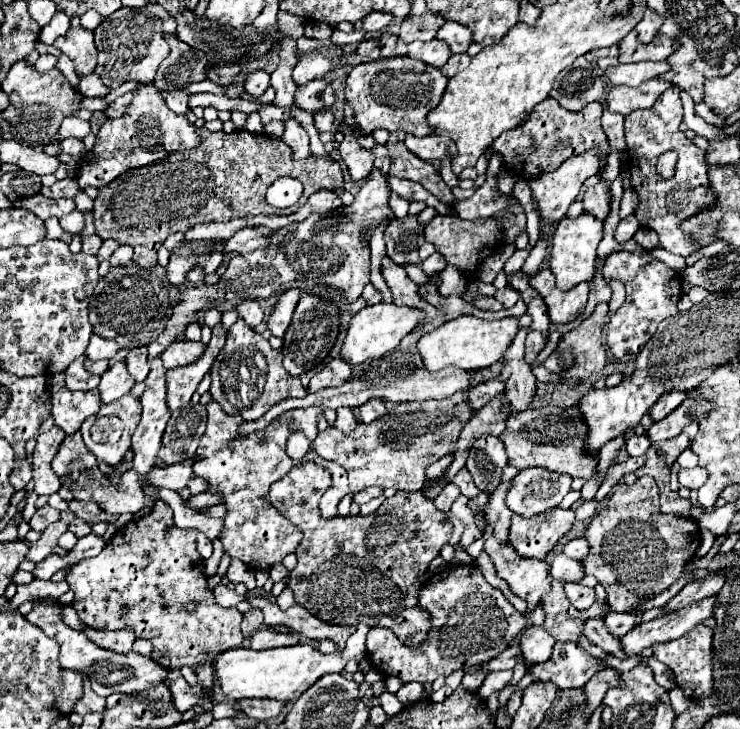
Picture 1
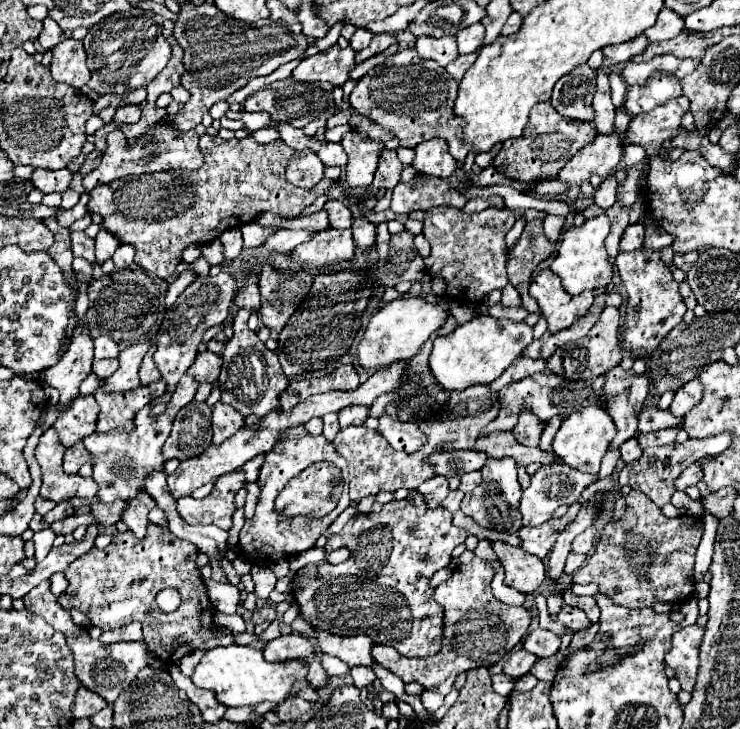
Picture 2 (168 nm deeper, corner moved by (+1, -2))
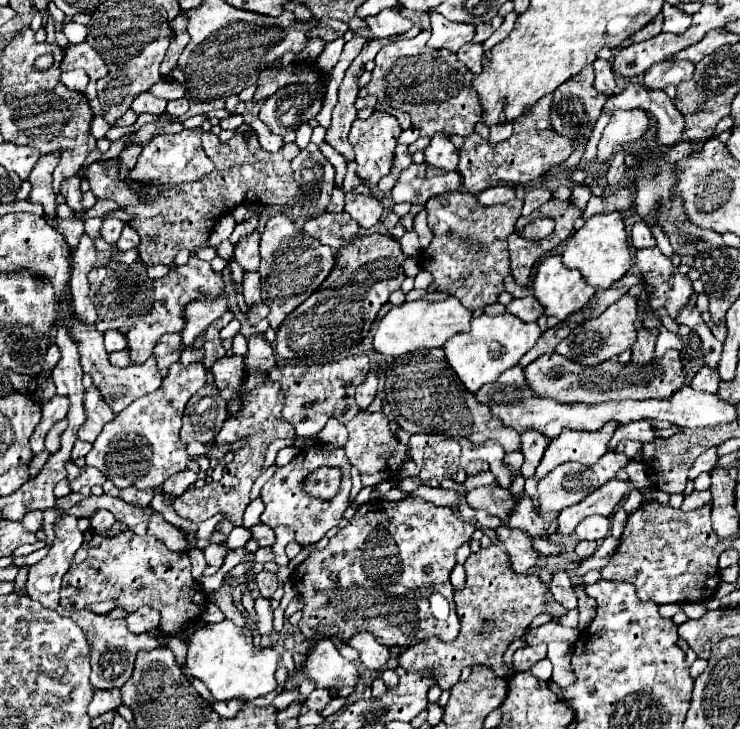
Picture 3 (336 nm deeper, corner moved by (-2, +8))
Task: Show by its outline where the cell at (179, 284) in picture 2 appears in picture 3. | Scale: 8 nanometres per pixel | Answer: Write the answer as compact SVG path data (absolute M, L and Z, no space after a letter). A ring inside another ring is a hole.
M191 252L187 264L177 266L177 268L169 270L169 274L165 278L155 280L153 282L153 306L151 306L151 310L139 322L135 322L127 332L127 344L129 344L129 350L131 350L131 362L135 362L135 364L145 362L153 354L153 348L155 348L157 340L163 334L181 332L185 328L183 310L185 310L185 306L189 302L197 300L199 294L207 294L207 298L211 298L211 300L219 298L223 294L223 288L225 288L225 284L223 284L221 274L213 272L211 264L201 260L195 252Z

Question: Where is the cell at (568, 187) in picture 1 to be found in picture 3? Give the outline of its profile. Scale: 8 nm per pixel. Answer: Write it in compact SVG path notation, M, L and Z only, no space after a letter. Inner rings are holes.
M641 108L617 110L601 136L597 158L601 162L609 160L617 152L617 148L625 146L631 140L641 138L649 130L649 126L651 126L651 118L645 110Z

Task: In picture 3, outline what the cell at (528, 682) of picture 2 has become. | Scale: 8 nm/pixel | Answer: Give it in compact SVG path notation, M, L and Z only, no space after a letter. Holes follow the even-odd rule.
M545 658L541 662L537 662L533 668L531 668L533 676L539 676L541 680L551 680L551 662Z

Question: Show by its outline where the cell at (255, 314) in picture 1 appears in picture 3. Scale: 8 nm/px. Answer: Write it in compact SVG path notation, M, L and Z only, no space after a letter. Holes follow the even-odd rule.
M251 232L235 244L235 260L245 272L259 270L259 232Z

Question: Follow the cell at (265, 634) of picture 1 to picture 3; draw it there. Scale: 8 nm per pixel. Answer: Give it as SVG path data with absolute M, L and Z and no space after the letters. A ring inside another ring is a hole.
M319 640L319 644L315 644L315 648L307 654L305 672L301 674L297 672L293 678L287 678L285 690L297 690L305 678L313 678L319 688L327 686L355 688L355 684L361 678L361 672L353 662L345 660L339 654L337 646L331 640Z

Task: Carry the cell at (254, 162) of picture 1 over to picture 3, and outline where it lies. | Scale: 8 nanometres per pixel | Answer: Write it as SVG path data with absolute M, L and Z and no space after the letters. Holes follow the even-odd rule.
M247 130L239 136L233 136L223 144L213 132L203 132L203 150L215 162L211 174L195 184L181 184L179 188L143 188L143 198L139 198L125 182L117 180L119 170L115 166L105 166L103 162L93 162L85 178L91 184L91 192L97 198L115 200L125 212L133 214L135 220L129 222L139 236L139 258L145 266L153 264L173 264L173 258L179 250L195 250L207 242L219 214L225 216L239 204L293 204L299 194L299 184L293 180L291 160L295 158L295 144L285 144L277 154L265 152L253 130ZM231 204L231 208L229 208Z

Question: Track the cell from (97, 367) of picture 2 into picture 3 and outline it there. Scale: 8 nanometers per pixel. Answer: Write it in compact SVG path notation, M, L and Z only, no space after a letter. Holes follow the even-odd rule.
M125 348L125 350L119 350L119 352L115 352L115 354L109 354L109 362L111 362L113 366L119 366L119 368L129 366L129 364L131 364L131 360L129 360L129 350Z

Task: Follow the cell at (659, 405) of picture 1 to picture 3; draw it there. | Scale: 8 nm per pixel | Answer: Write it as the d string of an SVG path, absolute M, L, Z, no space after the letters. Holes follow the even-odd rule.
M703 366L703 368L695 374L695 378L691 380L689 386L695 388L695 390L703 390L703 392L717 392L717 390L719 390L719 382L721 382L719 374L717 374L713 368Z

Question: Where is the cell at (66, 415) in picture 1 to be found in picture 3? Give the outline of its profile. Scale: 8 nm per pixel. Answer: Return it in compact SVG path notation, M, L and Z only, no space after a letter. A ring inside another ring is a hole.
M91 388L85 392L85 412L87 412L87 420L79 428L79 440L93 442L103 430L103 426L115 418L115 414L107 406L107 402L103 400L97 388Z

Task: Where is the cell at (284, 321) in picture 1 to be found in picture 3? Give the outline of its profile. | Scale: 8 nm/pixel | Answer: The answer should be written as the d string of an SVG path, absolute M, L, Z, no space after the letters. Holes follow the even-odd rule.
M275 214L265 224L261 234L261 266L259 274L263 276L261 300L271 308L267 320L271 328L279 328L289 312L293 312L301 302L305 302L333 272L335 252L323 246L319 240L311 238L297 226L287 214Z

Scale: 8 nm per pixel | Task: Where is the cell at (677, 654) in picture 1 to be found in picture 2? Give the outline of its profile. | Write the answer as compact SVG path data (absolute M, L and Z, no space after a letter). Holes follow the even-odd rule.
M686 626L672 636L672 648L666 652L666 666L676 672L676 680L682 684L684 692L692 692L696 684L698 670L698 650L704 636L704 628Z

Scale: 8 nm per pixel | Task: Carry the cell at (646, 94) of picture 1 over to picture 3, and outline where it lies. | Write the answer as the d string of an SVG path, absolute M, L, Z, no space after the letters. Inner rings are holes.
M673 60L663 64L653 64L647 74L643 74L643 84L653 90L663 90L669 84L681 84L693 76L695 64L687 60Z

